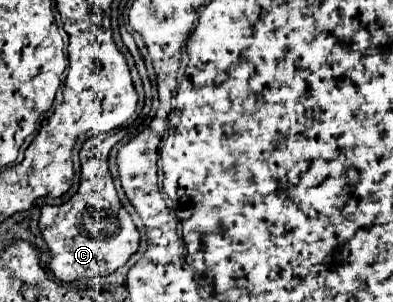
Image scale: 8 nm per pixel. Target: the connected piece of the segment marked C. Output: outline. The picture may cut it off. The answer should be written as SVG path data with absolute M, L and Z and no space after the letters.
M125 128L99 142L95 142L95 138L87 140L81 148L81 168L85 168L85 176L81 176L77 194L61 206L41 208L39 228L51 250L49 268L57 280L75 282L109 276L121 268L139 248L139 232L127 210L123 210L113 176L109 172L109 152L128 131L132 129Z

